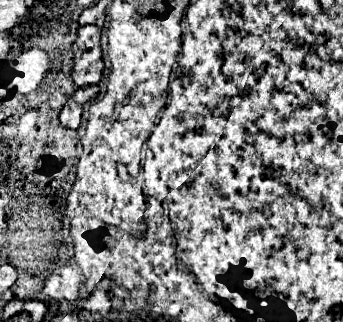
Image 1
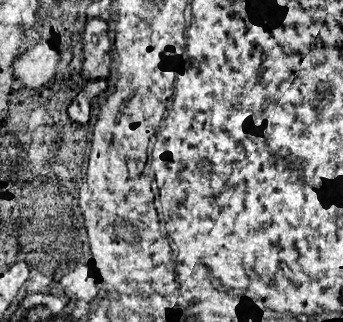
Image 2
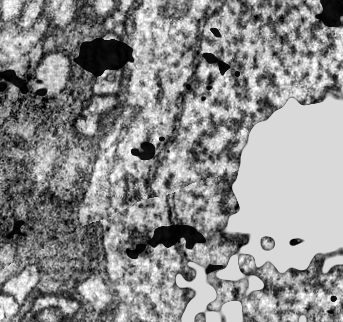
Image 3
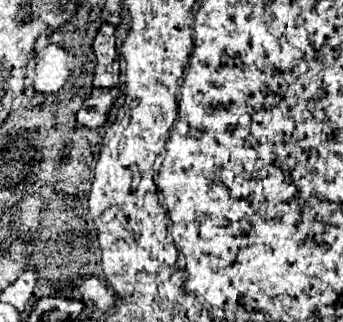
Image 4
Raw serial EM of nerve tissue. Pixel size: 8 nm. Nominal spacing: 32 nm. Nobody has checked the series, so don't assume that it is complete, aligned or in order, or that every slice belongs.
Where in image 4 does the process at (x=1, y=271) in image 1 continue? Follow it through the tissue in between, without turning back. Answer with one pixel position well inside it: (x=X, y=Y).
(x=18, y=295)

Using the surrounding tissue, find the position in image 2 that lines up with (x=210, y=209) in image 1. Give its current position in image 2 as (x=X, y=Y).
(x=206, y=221)

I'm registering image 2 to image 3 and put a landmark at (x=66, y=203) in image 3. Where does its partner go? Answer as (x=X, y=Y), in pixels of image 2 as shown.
(x=67, y=191)

